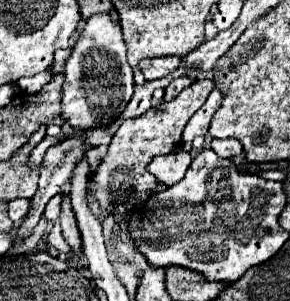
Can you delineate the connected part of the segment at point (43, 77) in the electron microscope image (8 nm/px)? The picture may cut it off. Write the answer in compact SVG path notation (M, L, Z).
M48 67L48 71L40 71L38 75L34 75L34 77L24 77L24 79L20 79L20 83L18 83L18 87L22 89L22 91L26 91L26 93L36 93L36 91L40 91L46 83L50 83L50 79L54 77L54 71L52 71L52 67Z

